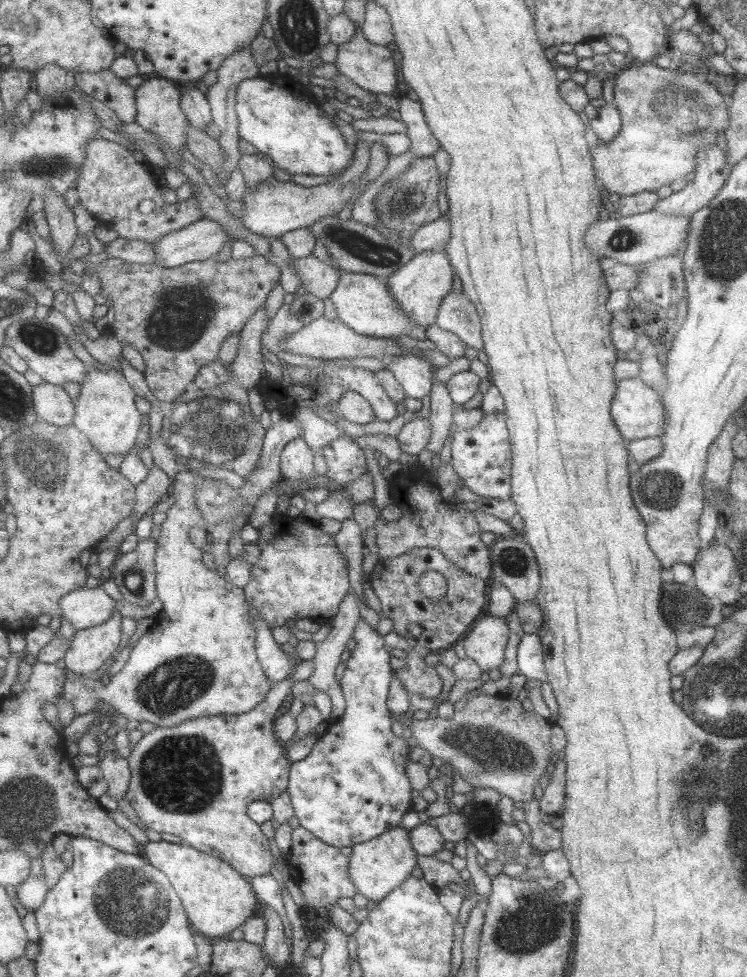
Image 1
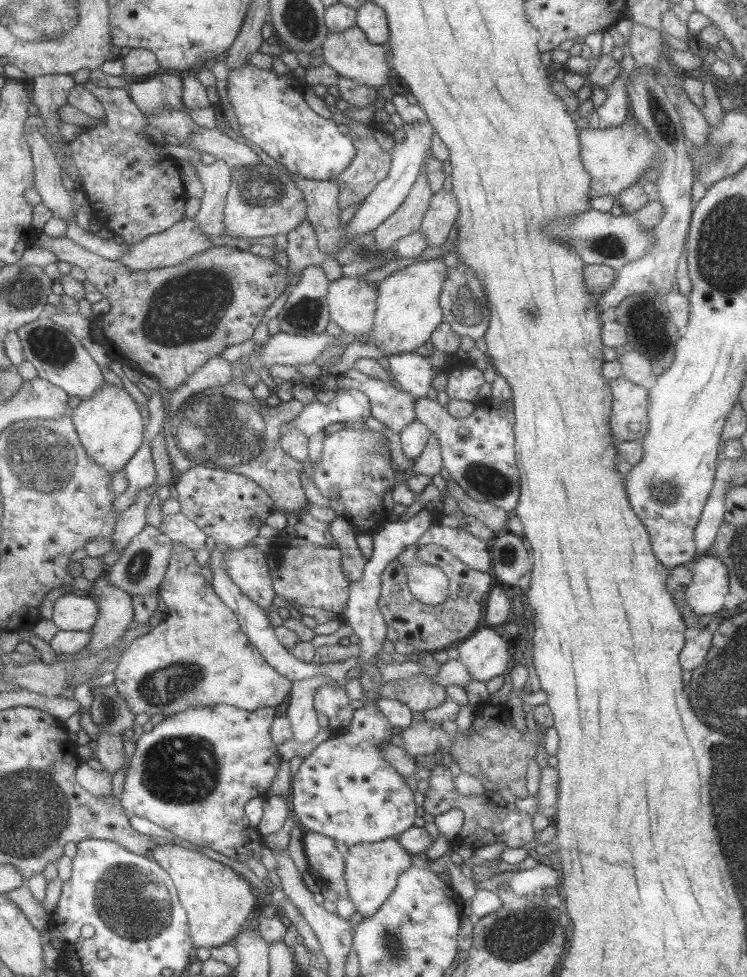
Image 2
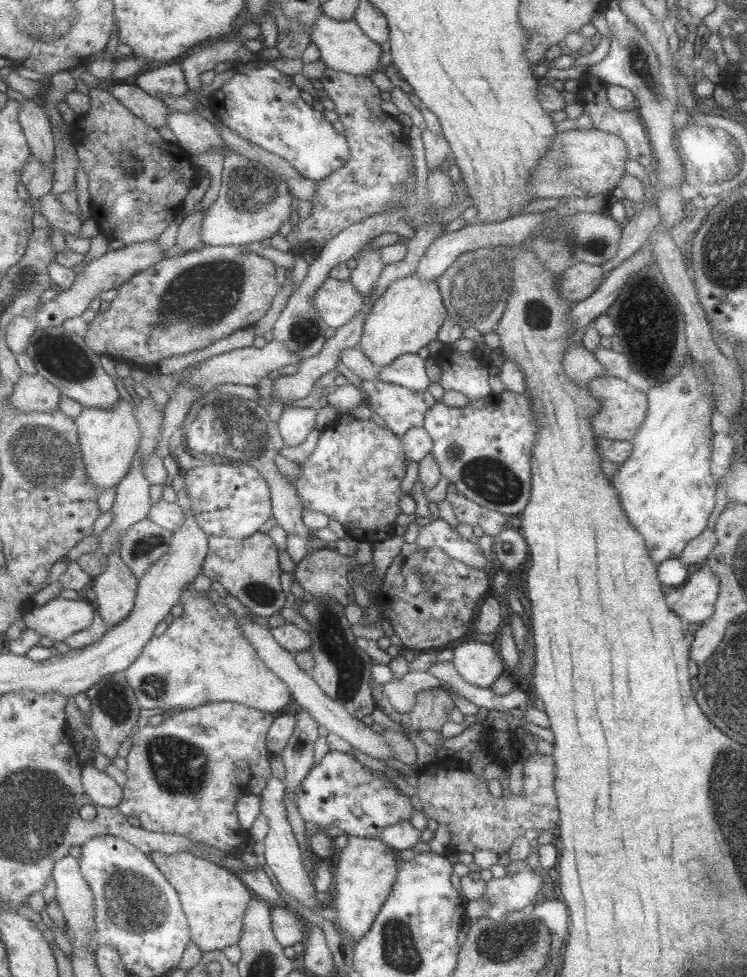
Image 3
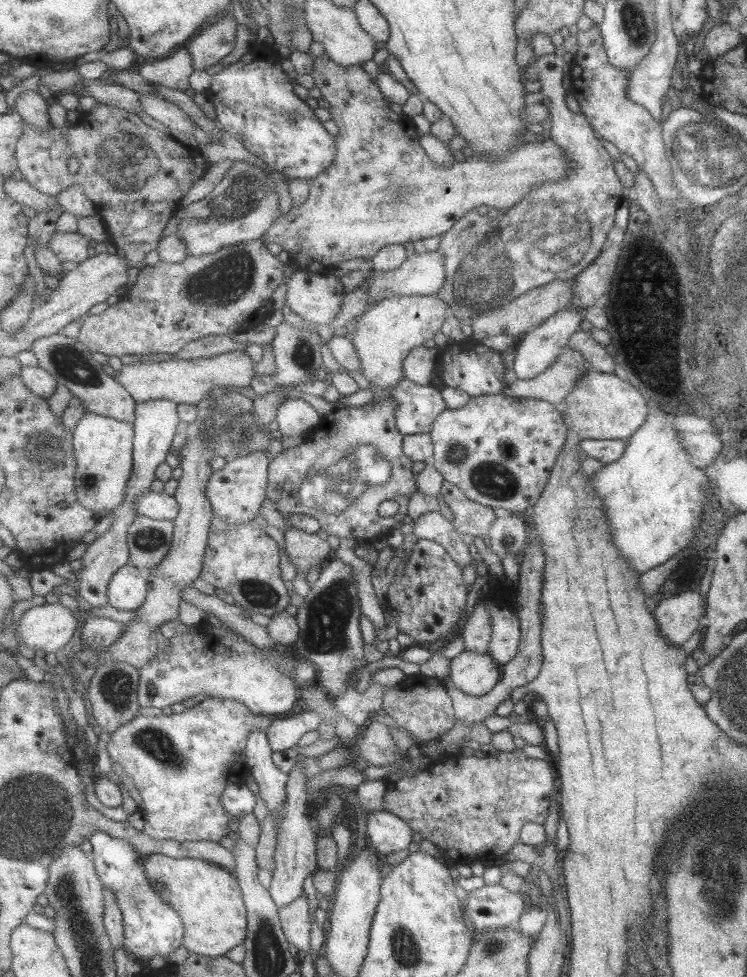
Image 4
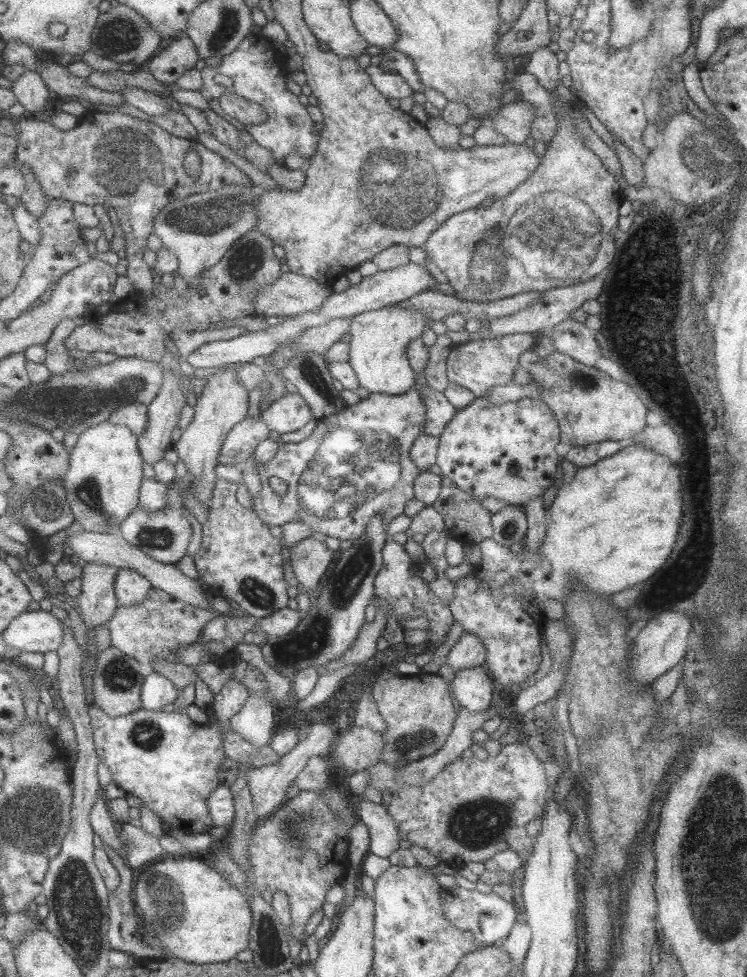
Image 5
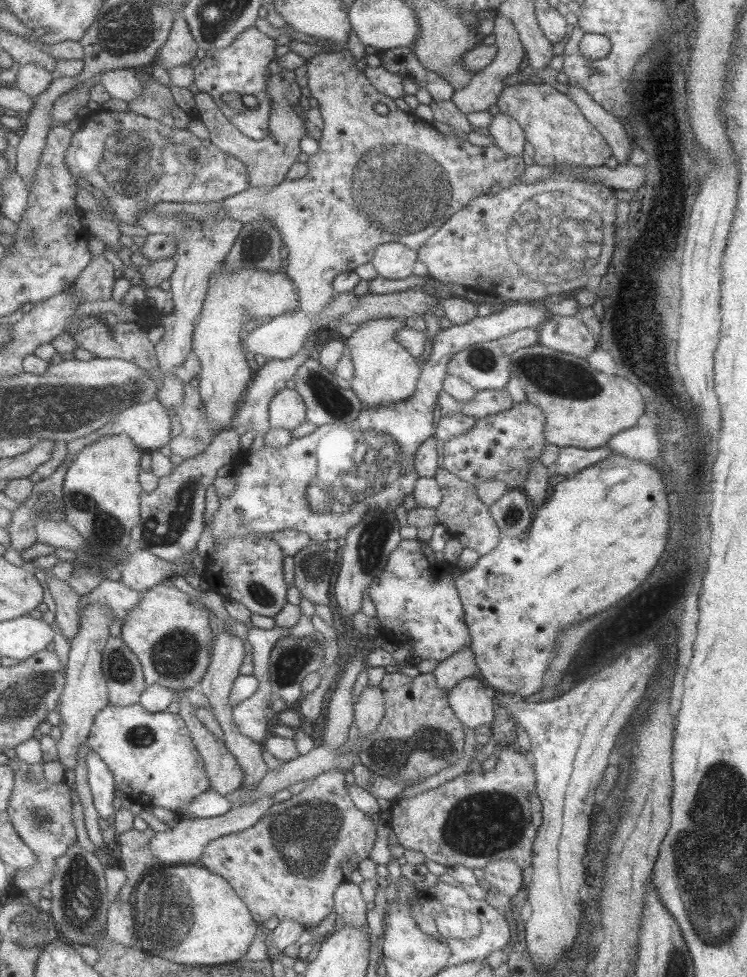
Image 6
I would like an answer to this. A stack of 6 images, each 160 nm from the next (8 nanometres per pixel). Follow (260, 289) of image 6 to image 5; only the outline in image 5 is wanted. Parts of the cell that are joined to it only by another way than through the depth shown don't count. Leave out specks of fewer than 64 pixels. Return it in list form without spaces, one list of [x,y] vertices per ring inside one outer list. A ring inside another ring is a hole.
[[[288,271],[254,298],[254,312],[262,316],[295,316],[313,312],[332,293],[332,287]],[[225,365],[222,371],[217,371],[207,376],[207,382],[202,387],[199,399],[195,404],[195,420],[187,428],[183,429],[182,437],[175,443],[174,448],[179,452],[181,461],[191,473],[194,479],[194,497],[196,502],[208,504],[213,494],[215,483],[215,466],[221,455],[223,440],[230,433],[233,424],[242,423],[247,414],[247,392],[242,384],[235,382],[237,367]]]

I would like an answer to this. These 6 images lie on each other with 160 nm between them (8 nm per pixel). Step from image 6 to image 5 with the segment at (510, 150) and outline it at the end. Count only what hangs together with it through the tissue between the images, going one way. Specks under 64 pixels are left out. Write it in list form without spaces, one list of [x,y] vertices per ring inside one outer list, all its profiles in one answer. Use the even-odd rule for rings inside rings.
[[[523,99],[515,100],[494,112],[489,125],[495,127],[506,142],[521,145],[530,134],[533,116],[531,104]]]

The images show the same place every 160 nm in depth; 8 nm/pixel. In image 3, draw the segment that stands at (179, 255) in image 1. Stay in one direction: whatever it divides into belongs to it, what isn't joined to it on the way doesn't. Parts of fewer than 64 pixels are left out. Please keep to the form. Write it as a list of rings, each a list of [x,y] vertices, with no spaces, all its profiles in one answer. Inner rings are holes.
[[[157,241],[125,244],[118,250],[106,249],[103,254],[97,256],[97,259],[89,260],[71,288],[56,290],[45,299],[43,307],[34,316],[37,326],[60,327],[66,320],[81,316],[91,306],[91,300],[97,297],[99,292],[118,289],[135,275],[165,259],[165,249]]]

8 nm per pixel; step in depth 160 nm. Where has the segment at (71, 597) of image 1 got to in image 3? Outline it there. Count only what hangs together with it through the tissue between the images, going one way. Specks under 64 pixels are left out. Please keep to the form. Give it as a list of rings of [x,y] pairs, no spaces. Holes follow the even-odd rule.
[[[55,597],[44,605],[31,606],[31,609],[24,616],[24,622],[27,628],[36,630],[57,644],[73,636],[76,632],[89,628],[94,623],[96,611],[97,605],[92,601]]]

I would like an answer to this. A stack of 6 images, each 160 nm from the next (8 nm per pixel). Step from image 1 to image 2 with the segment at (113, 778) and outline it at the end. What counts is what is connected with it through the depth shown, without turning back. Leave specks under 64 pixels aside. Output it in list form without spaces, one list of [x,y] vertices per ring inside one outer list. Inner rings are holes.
[[[115,682],[95,688],[90,712],[92,720],[100,728],[99,737],[95,742],[95,758],[105,771],[117,774],[121,768],[129,767],[130,764],[130,760],[125,756],[125,746],[123,746],[121,733],[125,732],[127,728],[131,729],[135,726],[135,713],[129,708],[125,698],[118,693],[118,686]]]

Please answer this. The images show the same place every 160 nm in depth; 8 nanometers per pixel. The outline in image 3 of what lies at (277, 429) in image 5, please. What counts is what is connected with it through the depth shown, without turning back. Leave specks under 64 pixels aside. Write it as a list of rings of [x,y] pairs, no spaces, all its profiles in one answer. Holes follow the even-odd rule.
[[[285,405],[276,422],[278,432],[285,447],[297,447],[305,441],[313,430],[316,417],[316,406],[310,408]]]

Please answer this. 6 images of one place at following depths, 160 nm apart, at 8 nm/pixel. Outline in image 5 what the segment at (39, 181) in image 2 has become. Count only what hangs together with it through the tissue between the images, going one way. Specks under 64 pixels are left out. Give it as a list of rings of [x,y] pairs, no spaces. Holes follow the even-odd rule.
[[[26,69],[13,82],[12,91],[16,94],[18,102],[29,112],[45,111],[45,106],[51,98],[51,89],[46,85],[42,74]]]

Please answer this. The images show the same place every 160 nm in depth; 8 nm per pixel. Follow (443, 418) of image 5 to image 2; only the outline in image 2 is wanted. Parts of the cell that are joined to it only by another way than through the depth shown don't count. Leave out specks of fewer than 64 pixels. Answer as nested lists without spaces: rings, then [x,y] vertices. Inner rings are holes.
[[[355,368],[337,374],[335,383],[337,389],[355,389],[363,392],[370,403],[370,416],[393,433],[399,433],[407,424],[415,422],[413,404],[417,399],[397,386],[369,378]]]

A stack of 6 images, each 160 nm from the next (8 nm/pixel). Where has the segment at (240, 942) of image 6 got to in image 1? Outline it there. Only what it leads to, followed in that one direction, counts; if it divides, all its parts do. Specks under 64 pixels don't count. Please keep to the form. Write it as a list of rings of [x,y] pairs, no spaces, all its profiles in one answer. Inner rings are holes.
[[[165,840],[145,843],[141,854],[167,874],[182,898],[193,930],[209,940],[227,938],[232,930],[246,923],[253,914],[257,898],[249,882],[226,864],[226,861],[209,856],[185,842],[174,844]]]

